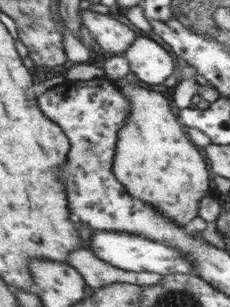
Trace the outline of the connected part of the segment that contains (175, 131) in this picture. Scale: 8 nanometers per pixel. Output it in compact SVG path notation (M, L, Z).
M125 77L112 81L130 104L130 115L117 135L115 156L111 167L115 178L132 197L150 203L157 212L164 214L177 226L189 227L192 219L198 216L200 199L206 196L206 191L210 189L210 177L204 156L198 151L198 146L190 140L186 128L174 116L171 101L162 95L162 90L154 91L149 86L140 87L140 84L128 83Z

